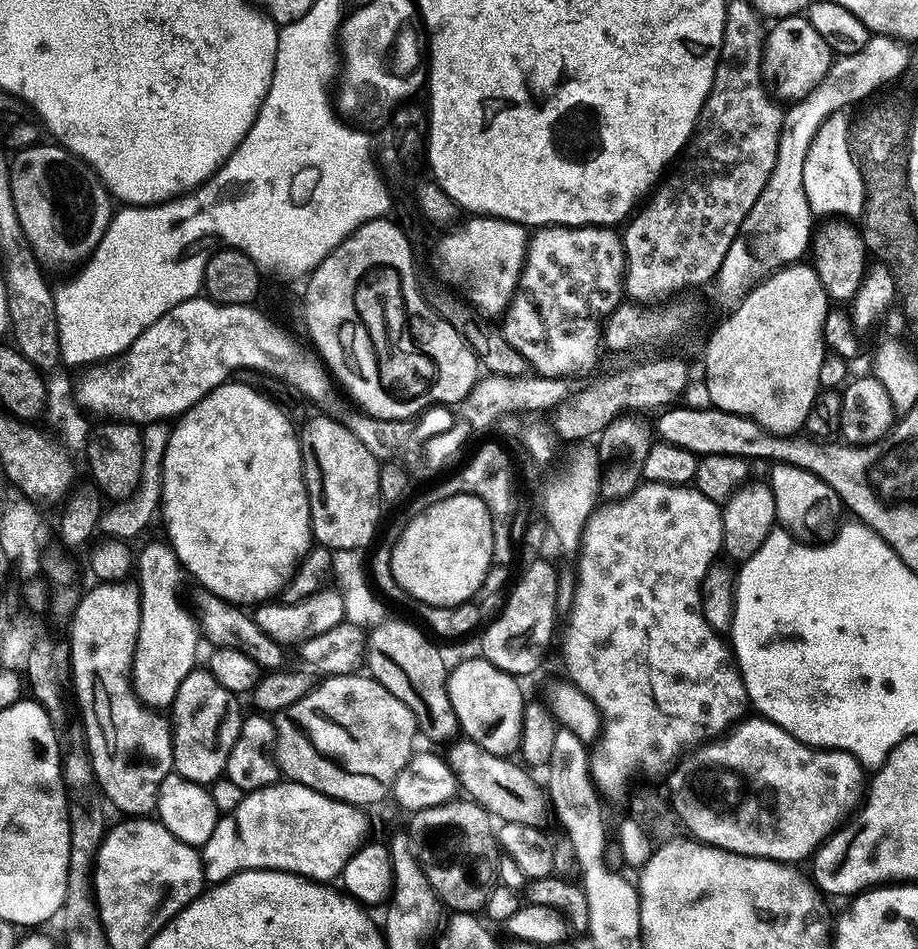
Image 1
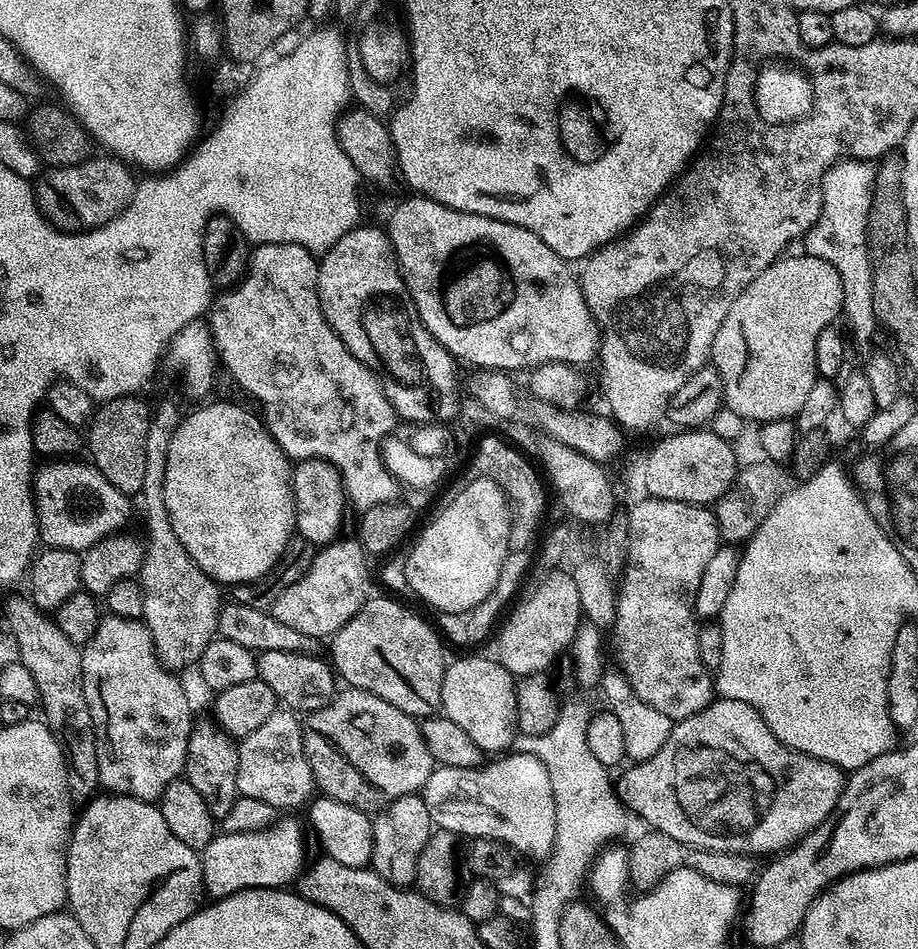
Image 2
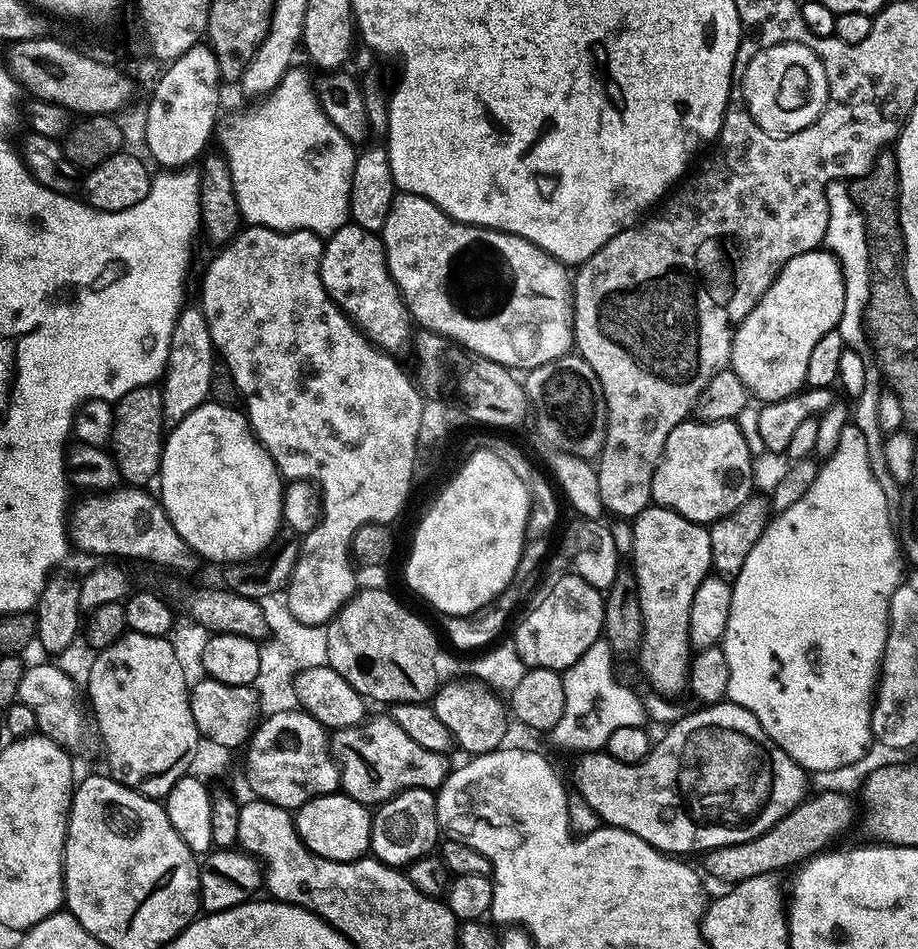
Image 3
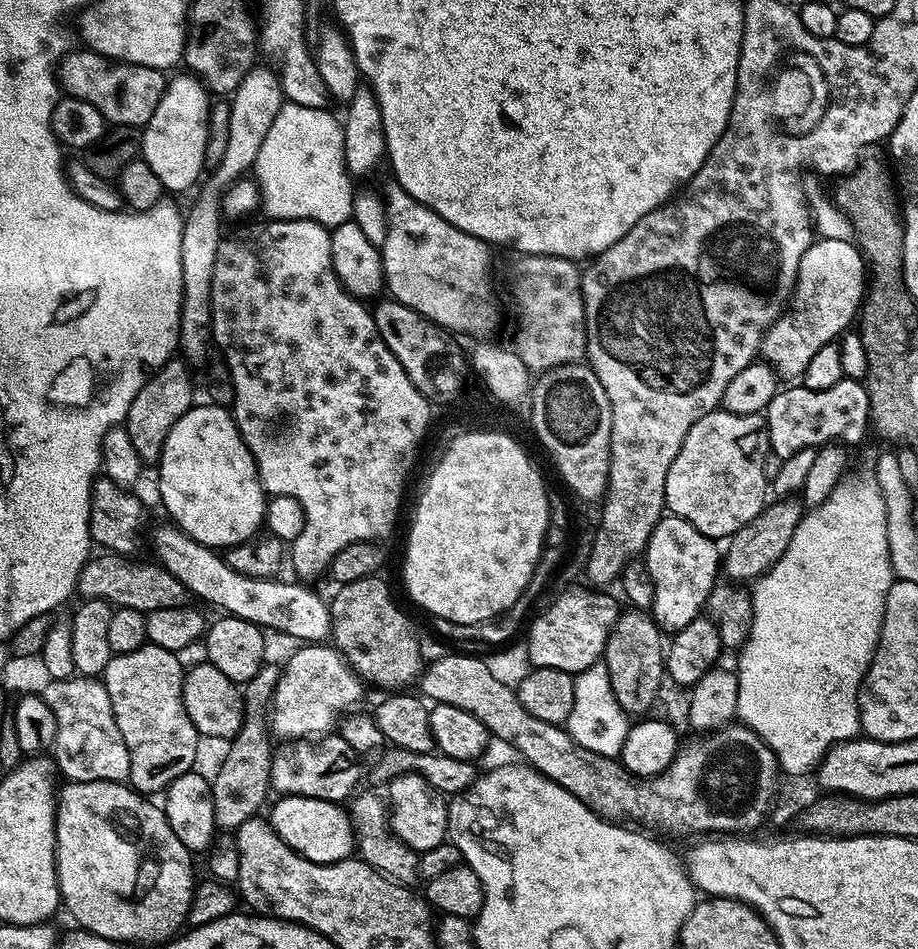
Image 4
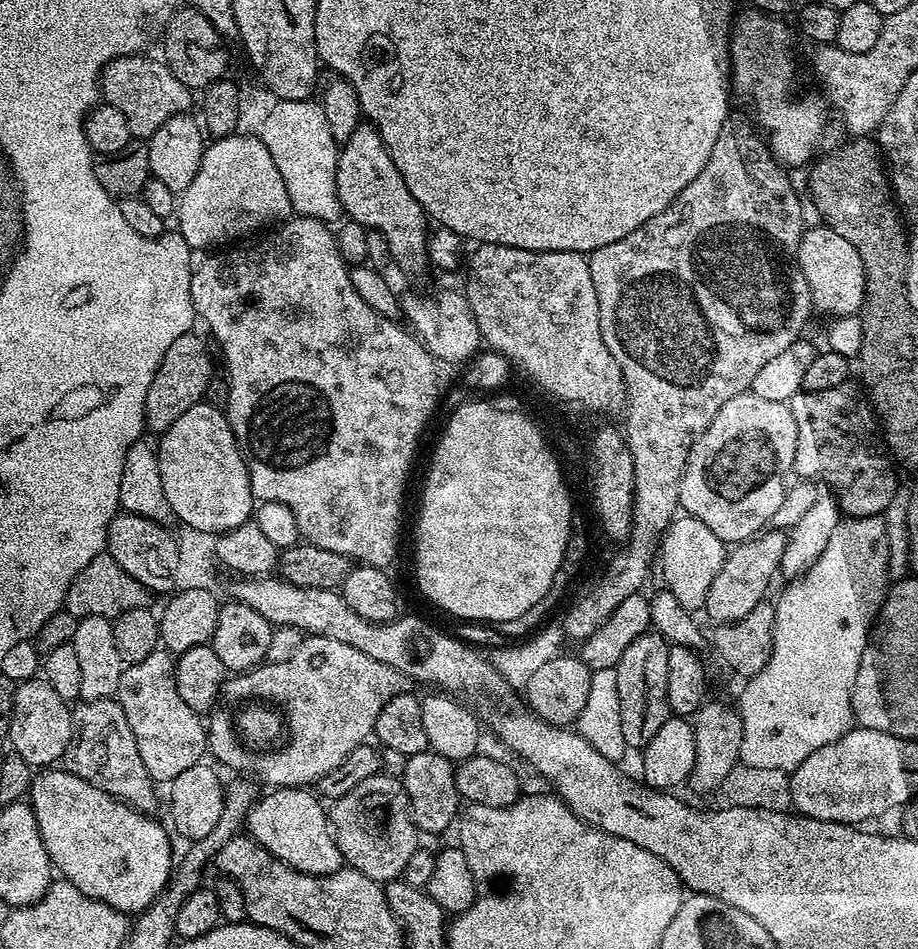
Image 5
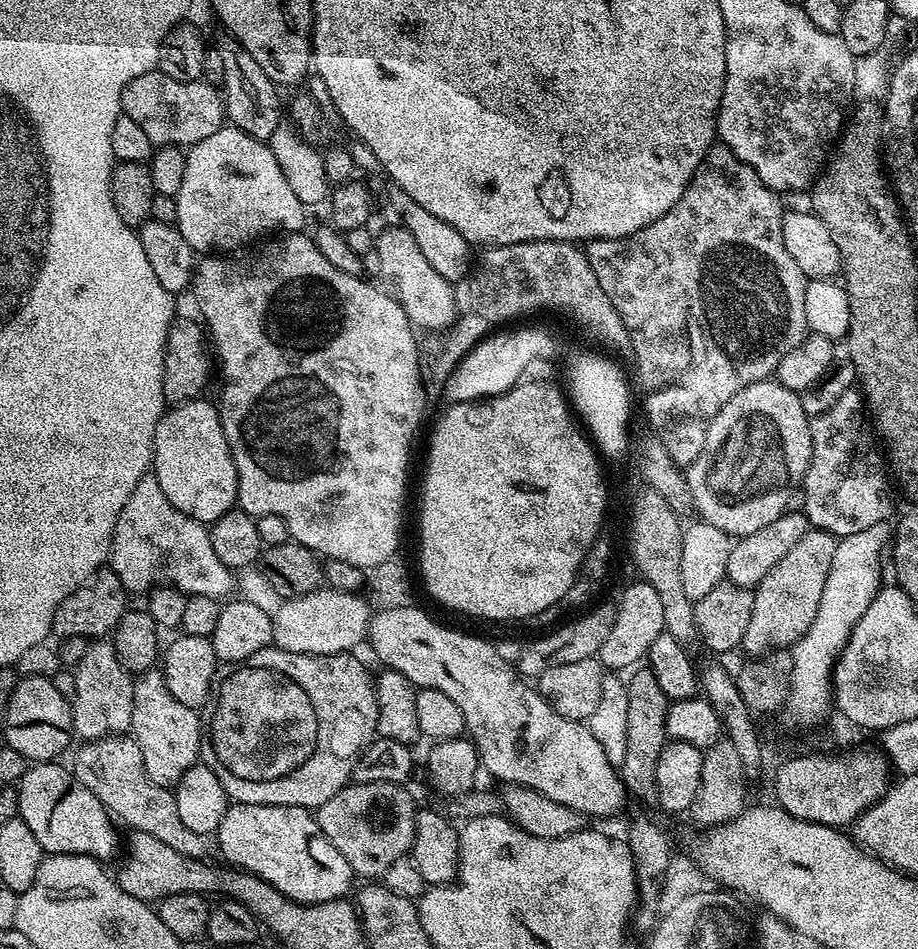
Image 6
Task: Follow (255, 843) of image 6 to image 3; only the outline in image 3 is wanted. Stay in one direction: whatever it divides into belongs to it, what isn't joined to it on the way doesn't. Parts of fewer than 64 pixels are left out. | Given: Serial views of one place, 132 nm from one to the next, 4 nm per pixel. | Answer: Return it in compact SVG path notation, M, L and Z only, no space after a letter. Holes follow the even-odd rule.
M340 790L329 796L315 796L294 812L296 833L315 856L349 862L361 859L369 851L372 842L372 818L369 805L360 804Z

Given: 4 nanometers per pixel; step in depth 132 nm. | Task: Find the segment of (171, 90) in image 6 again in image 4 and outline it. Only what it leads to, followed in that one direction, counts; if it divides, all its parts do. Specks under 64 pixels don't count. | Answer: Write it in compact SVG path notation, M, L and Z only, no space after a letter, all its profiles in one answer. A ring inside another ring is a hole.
M79 50L63 57L58 64L58 83L67 95L90 102L112 126L143 129L150 122L155 107L163 96L166 76L159 68L124 64L108 60L91 50Z

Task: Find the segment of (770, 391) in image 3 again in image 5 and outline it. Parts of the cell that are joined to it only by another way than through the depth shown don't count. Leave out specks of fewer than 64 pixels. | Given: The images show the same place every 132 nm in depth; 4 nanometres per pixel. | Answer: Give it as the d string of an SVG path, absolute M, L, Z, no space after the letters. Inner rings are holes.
M827 226L808 228L800 238L798 262L812 295L812 306L817 313L825 312L828 318L855 316L864 304L866 274L864 263L854 246Z

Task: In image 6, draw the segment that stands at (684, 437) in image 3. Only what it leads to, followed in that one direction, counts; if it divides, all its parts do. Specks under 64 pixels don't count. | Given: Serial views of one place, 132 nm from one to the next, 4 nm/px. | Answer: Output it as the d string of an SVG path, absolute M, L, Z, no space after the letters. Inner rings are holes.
M775 379L759 380L734 394L710 421L706 442L693 464L687 465L688 489L695 511L706 524L718 526L726 535L739 538L770 526L774 518L789 511L792 495L803 485L811 460L810 417L802 410L800 393L792 392Z

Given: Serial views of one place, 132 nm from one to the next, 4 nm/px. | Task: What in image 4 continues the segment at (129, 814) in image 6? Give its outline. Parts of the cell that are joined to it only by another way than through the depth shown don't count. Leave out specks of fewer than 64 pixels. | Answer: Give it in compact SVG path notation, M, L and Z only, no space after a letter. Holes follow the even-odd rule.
M79 674L68 680L52 679L42 695L46 706L54 710L54 764L61 775L69 781L125 781L130 768L130 750L126 750L122 730L118 730L103 679Z

